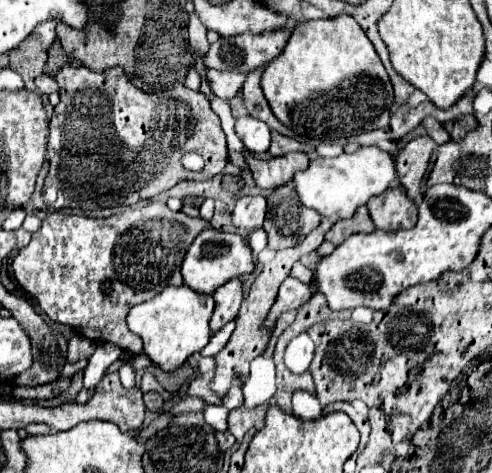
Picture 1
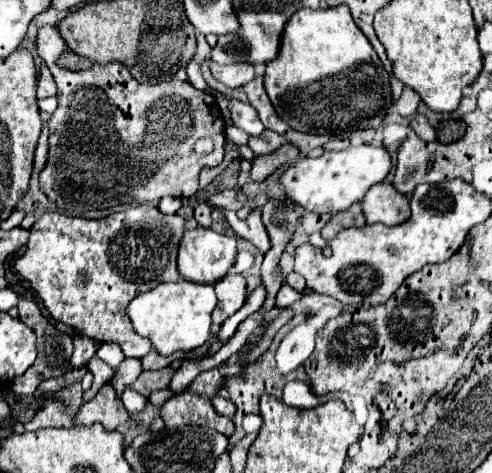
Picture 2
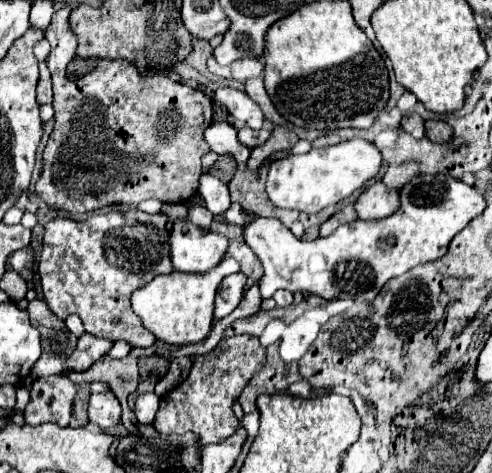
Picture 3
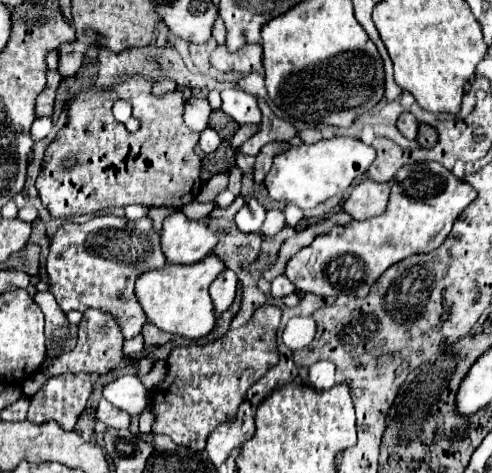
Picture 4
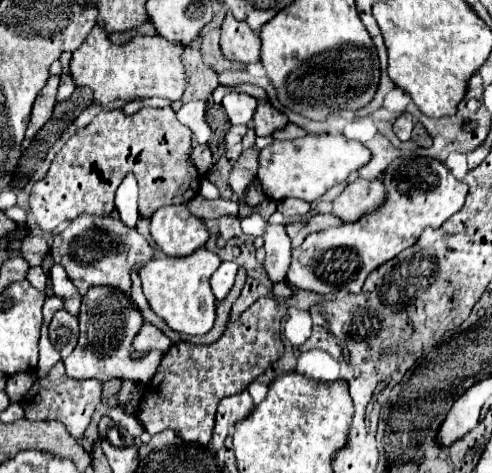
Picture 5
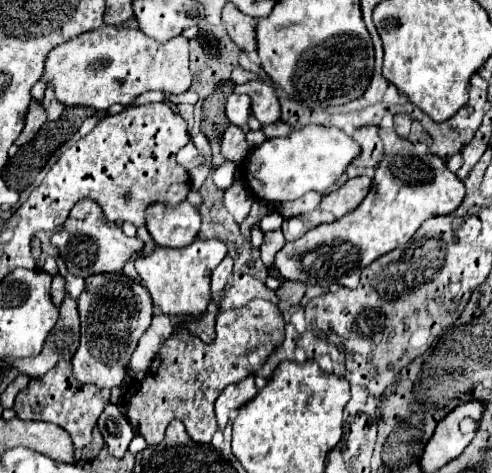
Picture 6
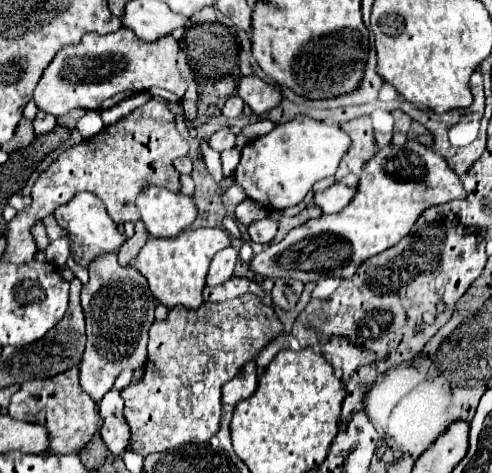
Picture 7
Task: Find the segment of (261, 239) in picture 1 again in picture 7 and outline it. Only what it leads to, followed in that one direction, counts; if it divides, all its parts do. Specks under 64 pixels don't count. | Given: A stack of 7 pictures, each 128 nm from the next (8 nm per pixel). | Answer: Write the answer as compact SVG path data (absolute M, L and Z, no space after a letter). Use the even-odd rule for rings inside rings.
M196 228L184 230L174 238L150 238L138 252L136 270L140 270L140 274L148 280L152 294L168 308L198 308L204 302L202 290L206 286L210 260L226 246L230 246L230 232L224 228Z

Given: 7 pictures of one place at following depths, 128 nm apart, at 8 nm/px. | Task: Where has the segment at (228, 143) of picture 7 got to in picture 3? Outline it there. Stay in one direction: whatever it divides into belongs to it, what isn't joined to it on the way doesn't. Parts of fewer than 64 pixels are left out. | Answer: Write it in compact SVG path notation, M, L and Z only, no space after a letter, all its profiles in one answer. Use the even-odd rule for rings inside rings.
M266 124L262 130L240 128L240 130L238 130L238 140L240 140L244 146L248 146L248 148L254 148L254 146L260 146L260 144L264 144L264 142L268 140L270 132L272 132L272 126L268 126L268 124Z

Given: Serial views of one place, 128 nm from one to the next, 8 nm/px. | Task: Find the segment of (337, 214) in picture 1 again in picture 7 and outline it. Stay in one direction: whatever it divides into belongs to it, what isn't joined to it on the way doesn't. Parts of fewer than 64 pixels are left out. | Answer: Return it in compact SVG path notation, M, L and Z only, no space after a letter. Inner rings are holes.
M294 116L290 122L276 124L272 132L256 138L242 150L234 182L242 192L268 210L284 210L296 206L312 190L314 182L332 176L340 158L348 152L350 138L340 128L326 126L310 116Z

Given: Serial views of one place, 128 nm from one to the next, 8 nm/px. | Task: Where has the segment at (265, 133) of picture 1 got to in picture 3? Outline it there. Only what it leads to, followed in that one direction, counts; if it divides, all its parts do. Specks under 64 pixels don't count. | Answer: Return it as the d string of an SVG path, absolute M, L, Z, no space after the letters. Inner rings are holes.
M218 88L216 100L240 126L248 126L252 130L260 130L264 126L264 114L260 112L260 106L248 98L246 92L236 88Z

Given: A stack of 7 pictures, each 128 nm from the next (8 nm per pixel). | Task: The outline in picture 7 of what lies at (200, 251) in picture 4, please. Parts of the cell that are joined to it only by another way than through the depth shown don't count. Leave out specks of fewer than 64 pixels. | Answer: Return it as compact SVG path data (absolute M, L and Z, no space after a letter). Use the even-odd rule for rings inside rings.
M158 186L144 188L144 192L136 196L136 208L146 230L154 238L176 236L196 218L196 204L192 196Z

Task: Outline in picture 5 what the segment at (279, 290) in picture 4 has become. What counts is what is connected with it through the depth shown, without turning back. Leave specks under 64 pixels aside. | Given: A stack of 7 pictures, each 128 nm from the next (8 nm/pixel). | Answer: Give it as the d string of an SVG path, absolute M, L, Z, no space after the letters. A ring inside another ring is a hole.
M266 226L264 232L264 248L266 248L266 258L264 258L264 270L270 276L272 282L284 280L286 270L290 264L290 238L286 234L286 228L280 226Z

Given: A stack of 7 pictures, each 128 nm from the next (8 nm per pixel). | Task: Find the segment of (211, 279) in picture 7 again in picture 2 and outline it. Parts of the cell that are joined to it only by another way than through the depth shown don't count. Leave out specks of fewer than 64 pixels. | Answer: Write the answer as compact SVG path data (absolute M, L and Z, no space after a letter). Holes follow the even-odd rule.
M228 274L224 280L218 280L214 284L218 306L212 312L212 322L222 324L226 318L230 318L236 310L242 308L248 292L246 292L246 280L242 274Z

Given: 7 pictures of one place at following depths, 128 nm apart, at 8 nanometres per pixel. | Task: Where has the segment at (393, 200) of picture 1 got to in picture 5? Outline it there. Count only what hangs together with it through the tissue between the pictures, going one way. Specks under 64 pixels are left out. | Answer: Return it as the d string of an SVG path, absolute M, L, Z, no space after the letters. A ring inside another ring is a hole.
M356 178L354 182L348 182L344 192L332 202L332 214L338 216L342 222L358 220L364 212L370 212L372 208L378 208L386 198L386 190L382 186L382 180L364 180Z

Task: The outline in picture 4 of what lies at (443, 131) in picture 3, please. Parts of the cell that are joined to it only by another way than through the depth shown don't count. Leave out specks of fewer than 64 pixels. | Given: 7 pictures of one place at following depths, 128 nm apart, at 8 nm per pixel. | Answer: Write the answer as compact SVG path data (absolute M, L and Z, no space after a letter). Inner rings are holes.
M420 124L420 128L418 128L418 136L416 136L416 142L418 142L420 146L424 146L424 148L432 148L432 146L436 144L436 140L438 140L436 130L434 130L432 126L428 126L428 124Z

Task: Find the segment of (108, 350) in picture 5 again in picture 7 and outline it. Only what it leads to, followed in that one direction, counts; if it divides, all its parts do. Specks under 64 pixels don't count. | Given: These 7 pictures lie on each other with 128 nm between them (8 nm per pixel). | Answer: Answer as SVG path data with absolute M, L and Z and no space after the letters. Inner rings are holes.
M116 252L96 256L96 260L88 266L88 272L90 282L82 288L88 344L80 364L80 386L98 406L120 372L144 368L144 360L148 358L148 330L154 324L156 300L144 276L136 268L120 266Z

